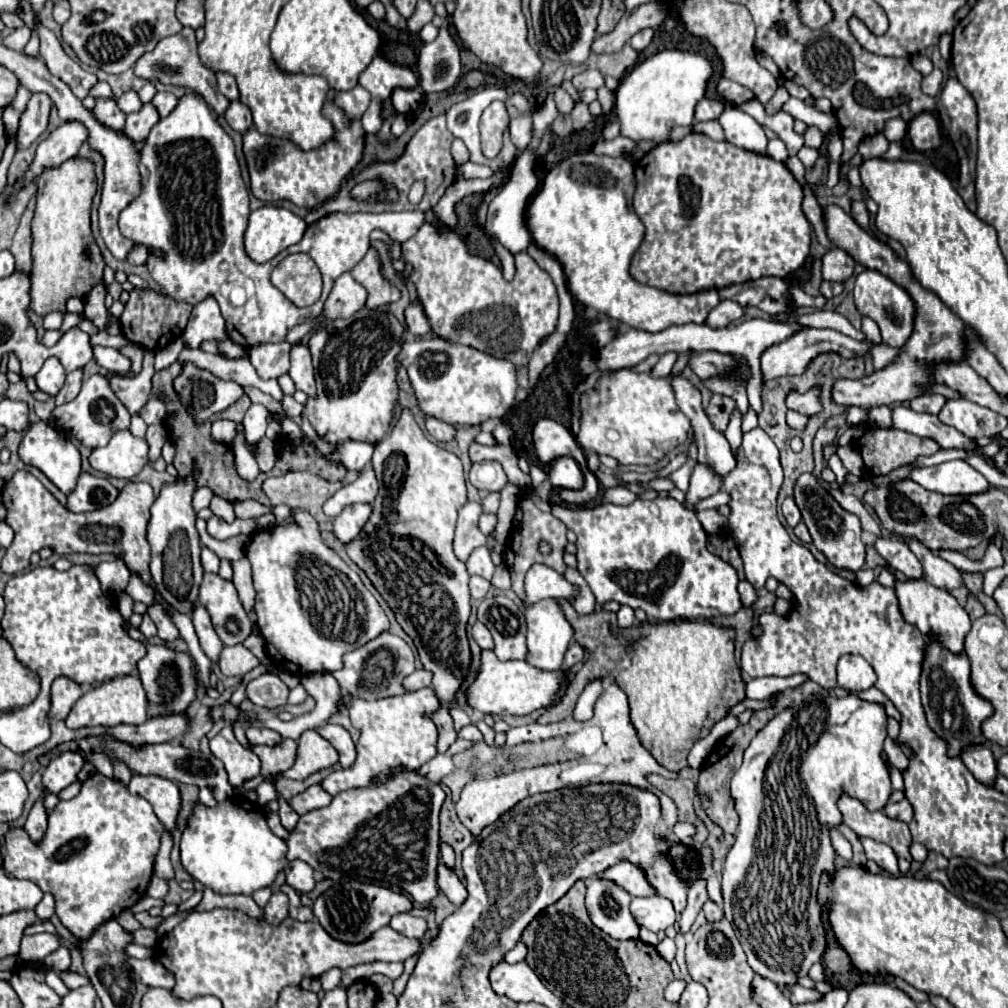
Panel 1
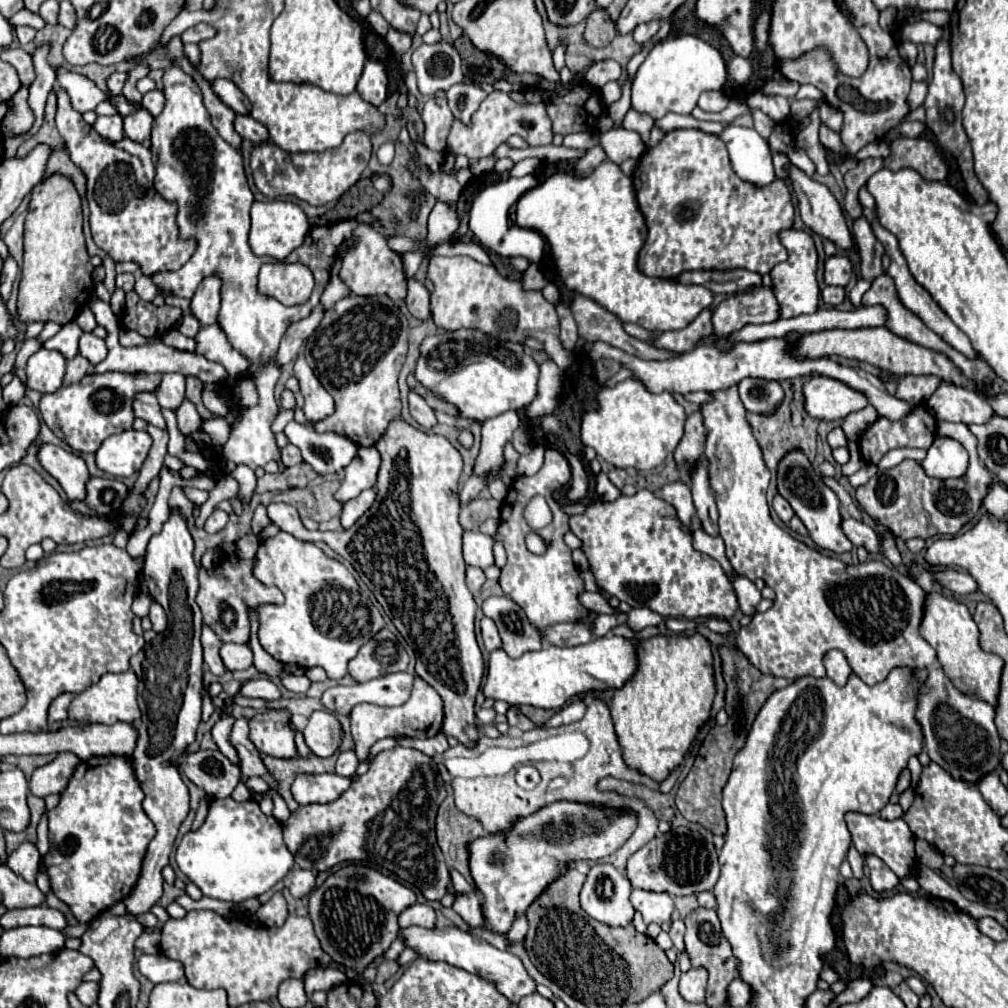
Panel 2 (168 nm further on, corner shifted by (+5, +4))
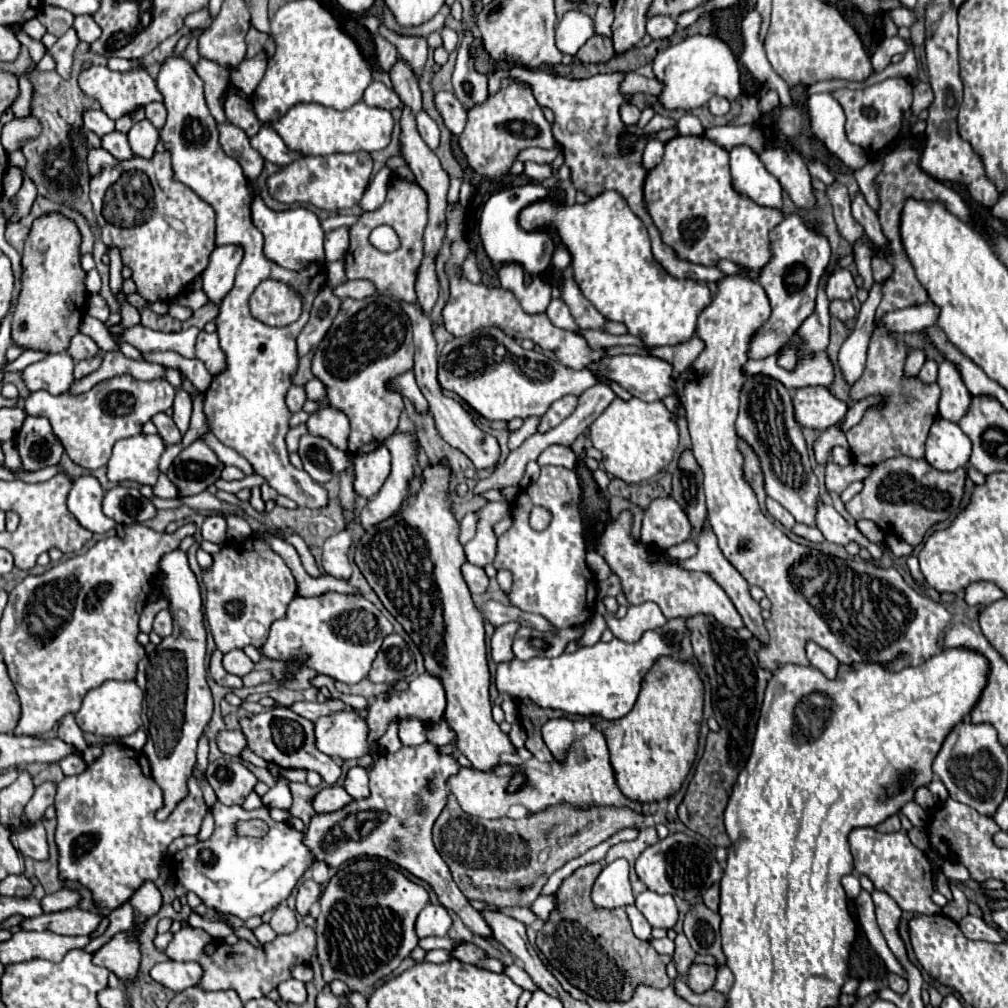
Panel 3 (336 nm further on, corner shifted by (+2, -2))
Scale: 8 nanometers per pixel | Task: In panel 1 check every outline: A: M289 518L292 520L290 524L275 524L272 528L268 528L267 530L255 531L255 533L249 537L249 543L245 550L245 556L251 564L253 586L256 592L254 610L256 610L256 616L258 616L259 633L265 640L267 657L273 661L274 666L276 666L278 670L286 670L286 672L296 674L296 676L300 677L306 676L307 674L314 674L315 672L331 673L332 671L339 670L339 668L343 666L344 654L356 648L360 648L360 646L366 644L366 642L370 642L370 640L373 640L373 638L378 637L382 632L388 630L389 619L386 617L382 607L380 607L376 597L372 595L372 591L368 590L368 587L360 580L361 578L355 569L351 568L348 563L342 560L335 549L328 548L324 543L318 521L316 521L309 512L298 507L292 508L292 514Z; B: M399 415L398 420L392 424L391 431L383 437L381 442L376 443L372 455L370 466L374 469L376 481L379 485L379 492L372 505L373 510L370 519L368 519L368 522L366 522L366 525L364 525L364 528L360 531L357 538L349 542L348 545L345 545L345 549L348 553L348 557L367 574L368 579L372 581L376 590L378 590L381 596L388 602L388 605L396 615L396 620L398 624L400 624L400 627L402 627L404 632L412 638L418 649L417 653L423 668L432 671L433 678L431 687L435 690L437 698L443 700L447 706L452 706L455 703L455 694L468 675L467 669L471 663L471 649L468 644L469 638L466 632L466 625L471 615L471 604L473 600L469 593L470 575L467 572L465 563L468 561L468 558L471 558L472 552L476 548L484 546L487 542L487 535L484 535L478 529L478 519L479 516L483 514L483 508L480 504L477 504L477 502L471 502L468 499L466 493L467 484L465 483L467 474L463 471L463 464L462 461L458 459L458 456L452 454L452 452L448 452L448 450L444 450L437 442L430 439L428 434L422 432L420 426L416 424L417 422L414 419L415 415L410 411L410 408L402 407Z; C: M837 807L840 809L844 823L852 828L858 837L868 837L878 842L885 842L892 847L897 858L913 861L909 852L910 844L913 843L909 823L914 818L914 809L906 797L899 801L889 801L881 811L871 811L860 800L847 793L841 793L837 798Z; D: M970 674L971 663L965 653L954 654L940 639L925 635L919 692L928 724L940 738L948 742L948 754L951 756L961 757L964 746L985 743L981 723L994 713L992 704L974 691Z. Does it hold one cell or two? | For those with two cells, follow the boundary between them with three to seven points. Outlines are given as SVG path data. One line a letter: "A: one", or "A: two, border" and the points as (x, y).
A: one
B: two, border (468, 500), (457, 513), (452, 538), (453, 553), (464, 563)
C: two, border (881, 810), (890, 817), (908, 823)
D: one

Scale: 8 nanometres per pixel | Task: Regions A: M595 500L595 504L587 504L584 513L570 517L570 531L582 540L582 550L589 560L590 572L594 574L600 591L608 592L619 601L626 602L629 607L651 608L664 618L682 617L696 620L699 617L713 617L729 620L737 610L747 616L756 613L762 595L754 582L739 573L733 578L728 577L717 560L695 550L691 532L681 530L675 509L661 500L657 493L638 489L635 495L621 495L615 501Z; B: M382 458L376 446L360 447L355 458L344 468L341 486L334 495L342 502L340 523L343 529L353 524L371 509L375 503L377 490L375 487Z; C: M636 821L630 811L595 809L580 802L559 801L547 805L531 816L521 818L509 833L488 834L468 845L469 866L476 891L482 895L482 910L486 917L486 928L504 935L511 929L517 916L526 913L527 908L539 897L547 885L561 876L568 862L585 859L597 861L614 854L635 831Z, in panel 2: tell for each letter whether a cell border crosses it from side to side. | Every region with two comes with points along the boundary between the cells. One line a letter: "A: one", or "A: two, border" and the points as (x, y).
A: two, border (730, 578), (735, 594), (738, 609)
B: two, border (373, 487), (364, 489), (355, 497), (342, 503)
C: one

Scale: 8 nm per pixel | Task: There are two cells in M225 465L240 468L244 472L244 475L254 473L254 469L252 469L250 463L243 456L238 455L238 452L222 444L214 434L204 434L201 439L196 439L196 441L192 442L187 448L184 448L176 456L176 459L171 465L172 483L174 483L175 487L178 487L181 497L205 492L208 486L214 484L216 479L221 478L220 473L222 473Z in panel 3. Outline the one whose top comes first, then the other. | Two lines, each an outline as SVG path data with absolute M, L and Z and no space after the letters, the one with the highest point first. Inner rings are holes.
M204 434L201 440L204 440L212 448L214 454L216 454L223 464L240 468L244 472L244 475L254 473L254 469L252 469L250 463L243 456L238 455L238 452L234 451L234 449L222 444L214 434Z
M196 439L176 456L171 466L172 483L178 487L181 497L185 497L205 492L221 478L225 464L204 440Z

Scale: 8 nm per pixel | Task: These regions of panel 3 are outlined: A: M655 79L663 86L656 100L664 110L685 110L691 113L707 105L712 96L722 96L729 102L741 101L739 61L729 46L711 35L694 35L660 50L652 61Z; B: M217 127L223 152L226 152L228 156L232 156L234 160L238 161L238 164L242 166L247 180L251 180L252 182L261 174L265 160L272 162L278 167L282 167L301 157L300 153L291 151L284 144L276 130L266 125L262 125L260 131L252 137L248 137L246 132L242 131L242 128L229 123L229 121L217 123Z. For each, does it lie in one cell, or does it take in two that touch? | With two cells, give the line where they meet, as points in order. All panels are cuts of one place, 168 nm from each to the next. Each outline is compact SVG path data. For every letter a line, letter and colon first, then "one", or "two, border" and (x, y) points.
A: one
B: two, border (249, 137), (249, 144), (265, 159)

